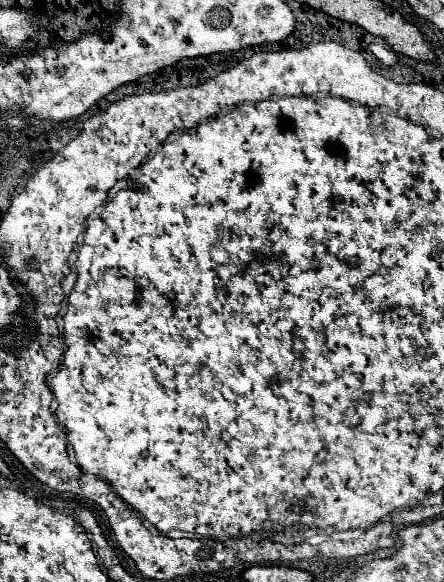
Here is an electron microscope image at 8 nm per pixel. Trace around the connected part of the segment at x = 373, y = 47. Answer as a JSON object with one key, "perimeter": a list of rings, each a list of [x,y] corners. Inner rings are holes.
{"perimeter":[[[372,43],[369,45],[369,49],[371,50],[371,53],[383,63],[383,65],[395,65],[397,57],[395,57],[395,53],[393,53],[391,49],[387,49],[387,47],[379,45],[379,43]]]}

